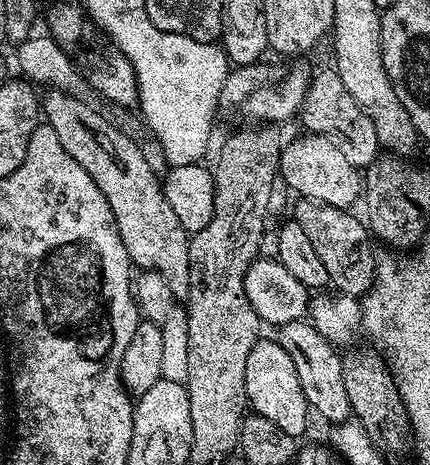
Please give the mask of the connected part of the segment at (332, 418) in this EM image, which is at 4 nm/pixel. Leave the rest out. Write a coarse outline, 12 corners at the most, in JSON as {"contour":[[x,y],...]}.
{"contour":[[304,319],[274,338],[328,425],[352,415],[341,352]]}

